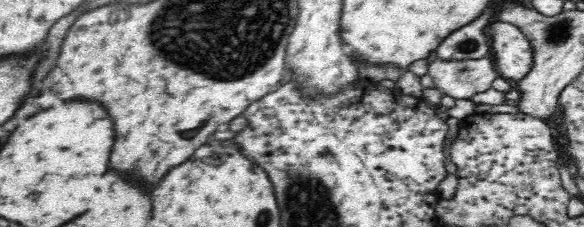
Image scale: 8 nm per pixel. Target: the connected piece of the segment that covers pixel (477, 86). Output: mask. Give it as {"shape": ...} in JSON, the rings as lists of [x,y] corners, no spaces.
{"shape":[[[491,56],[482,58],[436,58],[428,65],[434,85],[454,99],[470,99],[492,88],[499,73]]]}

